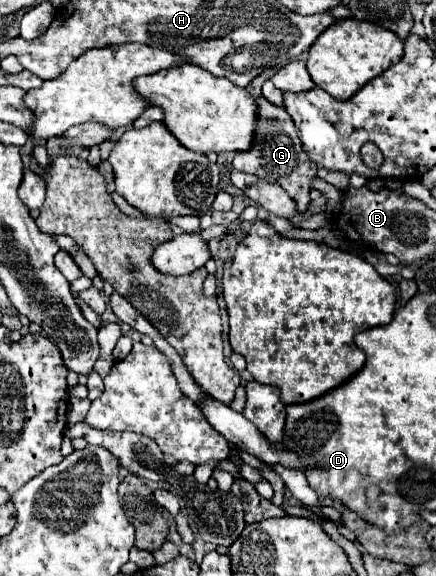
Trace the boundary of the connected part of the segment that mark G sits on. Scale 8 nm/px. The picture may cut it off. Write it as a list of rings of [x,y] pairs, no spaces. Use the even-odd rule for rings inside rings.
[[[258,96],[256,104],[258,104],[258,118],[256,118],[254,144],[250,150],[238,152],[234,156],[232,168],[246,172],[246,174],[254,174],[260,180],[280,184],[292,198],[296,198],[300,212],[304,212],[306,206],[310,204],[308,194],[310,194],[312,182],[316,178],[316,166],[312,166],[312,162],[308,162],[308,156],[302,150],[302,144],[300,144],[300,138],[296,134],[296,126],[290,118],[290,114],[282,106],[268,102],[264,96]]]

